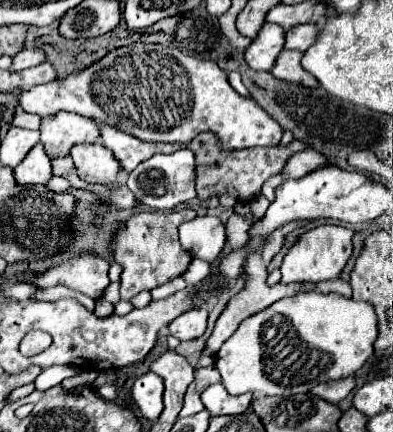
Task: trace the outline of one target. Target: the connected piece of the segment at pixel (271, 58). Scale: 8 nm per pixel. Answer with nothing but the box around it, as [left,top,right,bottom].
[245,22,285,72]

